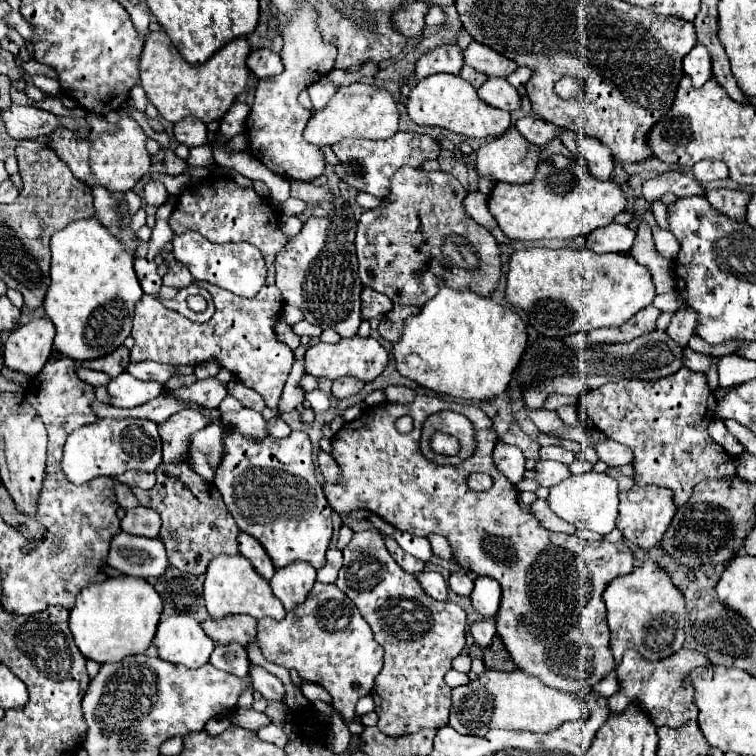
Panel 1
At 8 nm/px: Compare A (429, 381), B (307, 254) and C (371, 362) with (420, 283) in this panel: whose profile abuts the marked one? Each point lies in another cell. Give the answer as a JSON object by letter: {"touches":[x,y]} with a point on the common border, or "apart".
{"A":{"touches":[455,288]},"B":{"touches":[355,252]},"C":"apart"}

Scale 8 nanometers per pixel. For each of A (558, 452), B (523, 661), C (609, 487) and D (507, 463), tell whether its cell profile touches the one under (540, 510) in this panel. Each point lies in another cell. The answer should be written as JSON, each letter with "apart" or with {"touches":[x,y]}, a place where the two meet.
{"A":"apart","B":{"touches":[546,527]},"C":{"touches":[558,515]},"D":"apart"}

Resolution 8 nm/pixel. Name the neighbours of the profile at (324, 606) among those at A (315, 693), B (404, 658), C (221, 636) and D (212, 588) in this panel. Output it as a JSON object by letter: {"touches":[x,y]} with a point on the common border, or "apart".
{"A":{"touches":[322,687]},"B":{"touches":[370,629]},"C":{"touches":[255,630]},"D":{"touches":[273,617]}}

